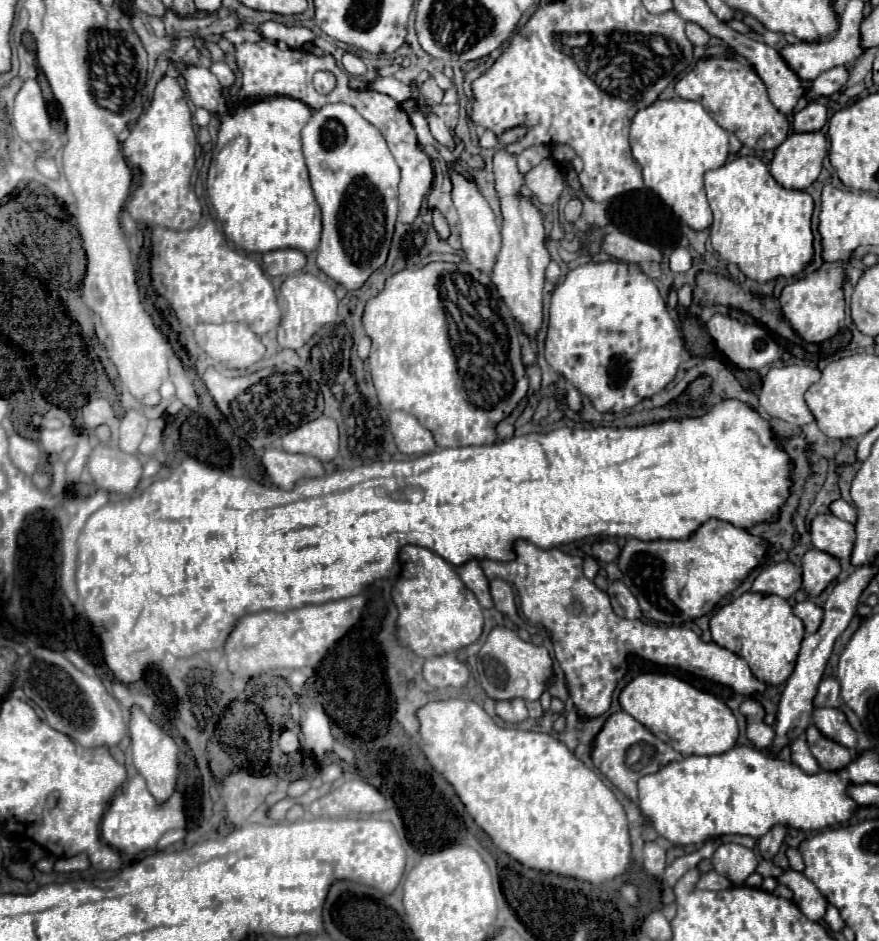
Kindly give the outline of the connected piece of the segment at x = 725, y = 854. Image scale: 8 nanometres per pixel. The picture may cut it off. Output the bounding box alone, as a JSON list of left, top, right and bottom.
[712,844,756,884]

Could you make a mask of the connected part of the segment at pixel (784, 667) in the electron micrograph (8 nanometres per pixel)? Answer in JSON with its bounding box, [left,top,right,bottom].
[710,592,804,686]

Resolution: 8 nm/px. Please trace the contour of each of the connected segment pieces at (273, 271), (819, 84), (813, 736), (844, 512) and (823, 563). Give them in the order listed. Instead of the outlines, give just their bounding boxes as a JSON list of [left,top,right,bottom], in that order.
[[262,248,306,276],[806,66,850,98],[806,724,854,770],[830,498,856,524],[801,548,840,596]]

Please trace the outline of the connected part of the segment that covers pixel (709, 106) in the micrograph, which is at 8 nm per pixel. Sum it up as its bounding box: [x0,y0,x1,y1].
[676,58,788,150]

